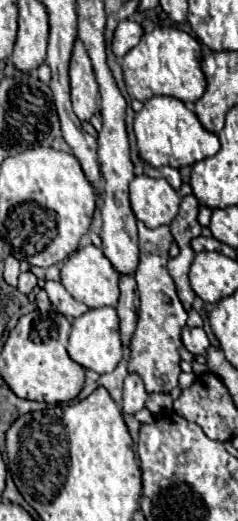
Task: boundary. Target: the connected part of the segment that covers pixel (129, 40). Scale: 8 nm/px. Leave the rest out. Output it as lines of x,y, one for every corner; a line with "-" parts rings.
122,20
114,30
112,52
116,56
124,56
132,46
136,46
136,42
140,42
140,38
142,38
140,24
132,20

